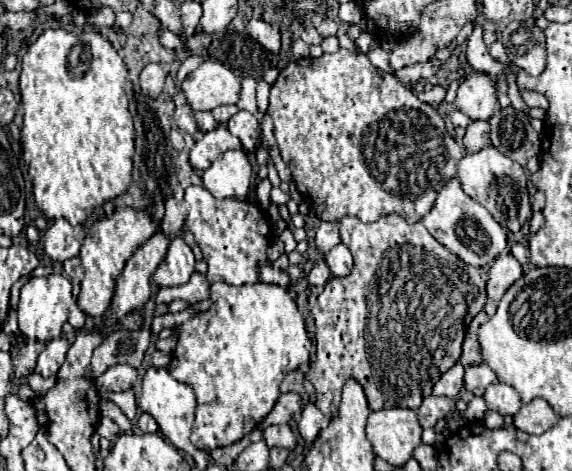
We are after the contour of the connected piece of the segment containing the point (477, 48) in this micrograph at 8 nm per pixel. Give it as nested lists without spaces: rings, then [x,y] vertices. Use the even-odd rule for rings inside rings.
[[[478,24],[472,32],[472,36],[468,38],[468,46],[466,46],[466,60],[468,64],[482,74],[488,74],[494,82],[498,82],[498,78],[506,78],[506,70],[504,70],[504,62],[498,62],[490,56],[488,46],[484,44],[482,38],[482,26]]]

